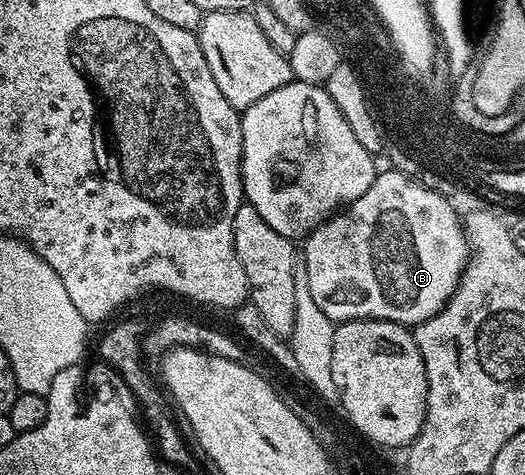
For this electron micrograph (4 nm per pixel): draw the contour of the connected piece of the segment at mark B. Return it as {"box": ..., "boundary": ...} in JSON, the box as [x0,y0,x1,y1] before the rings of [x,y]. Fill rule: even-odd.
{"box":[300,169,470,328],"boundary":[[[394,169],[375,177],[372,188],[355,202],[326,219],[307,234],[300,250],[304,267],[304,290],[331,322],[379,318],[413,328],[436,316],[456,292],[470,260],[463,219],[458,218],[449,197],[424,186],[417,177]]]}

